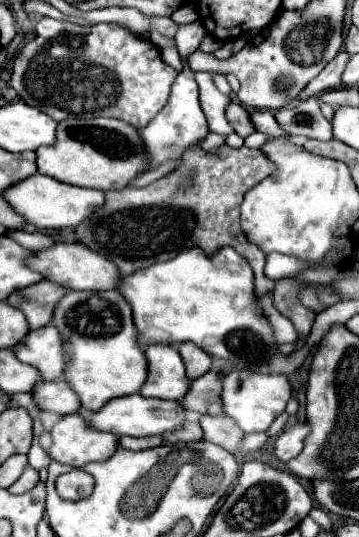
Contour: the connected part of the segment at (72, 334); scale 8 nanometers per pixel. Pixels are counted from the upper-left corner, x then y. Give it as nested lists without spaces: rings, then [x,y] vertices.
[[[69,290],[55,306],[51,324],[59,330],[63,340],[63,354],[65,354],[65,368],[63,368],[63,380],[71,386],[71,390],[79,396],[81,406],[95,410],[105,400],[125,396],[139,392],[141,384],[147,376],[147,360],[143,348],[137,344],[137,330],[133,328],[133,316],[129,304],[125,304],[125,298],[117,290],[109,292],[75,292]]]

